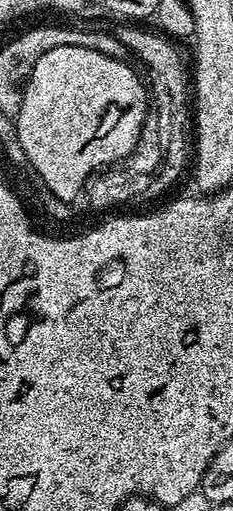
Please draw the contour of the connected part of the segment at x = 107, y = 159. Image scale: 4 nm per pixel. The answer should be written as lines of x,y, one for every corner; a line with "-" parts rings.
61,46
52,48
52,52
44,52
40,60
36,60
36,68
32,68
32,76
26,82
22,92
22,103
20,112
16,115
16,131
20,147
29,162
29,169
34,169
38,173
39,183
49,189
52,193
64,202
73,202
83,193
86,181
95,172
101,171
102,166
113,167
113,162
121,163
136,148
136,140
140,136
140,128
144,124
148,107
146,107
146,90
142,87
140,79
134,75
133,65
125,62
117,62
114,58
104,56
100,52
92,52
92,48
80,48
79,46

